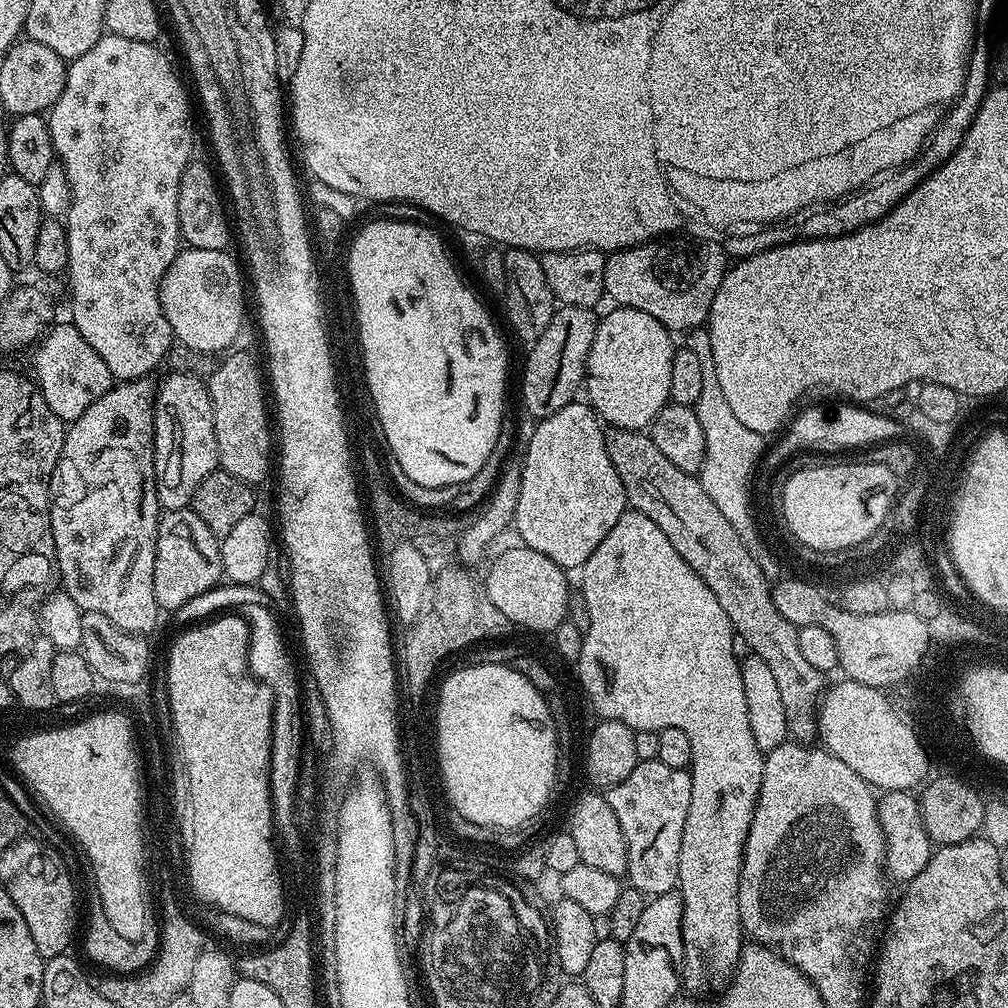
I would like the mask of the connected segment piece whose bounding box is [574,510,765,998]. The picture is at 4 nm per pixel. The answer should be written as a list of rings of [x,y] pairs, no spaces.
[[[626,510],[618,522],[614,522],[614,530],[602,538],[598,550],[590,554],[590,558],[582,569],[584,575],[584,588],[582,595],[586,598],[586,610],[590,610],[590,626],[583,633],[584,641],[580,651],[580,659],[575,661],[574,668],[580,671],[580,680],[584,686],[584,692],[592,703],[592,708],[597,712],[597,717],[605,720],[617,720],[626,726],[630,726],[634,733],[642,730],[661,732],[667,728],[677,728],[690,738],[692,747],[692,793],[690,794],[690,810],[686,810],[686,826],[682,834],[682,850],[678,854],[678,878],[680,883],[678,891],[682,898],[682,946],[684,947],[684,970],[682,973],[682,988],[689,997],[708,998],[713,994],[719,994],[732,983],[736,975],[736,968],[740,964],[740,954],[746,947],[746,933],[744,925],[740,923],[740,907],[738,906],[738,890],[740,889],[740,867],[744,857],[746,838],[750,830],[750,822],[754,818],[754,810],[758,802],[758,794],[762,790],[762,774],[764,773],[765,753],[761,752],[758,742],[754,742],[754,733],[750,731],[750,714],[746,714],[746,690],[742,687],[741,661],[736,660],[736,652],[732,649],[732,623],[726,618],[726,610],[718,606],[718,598],[698,578],[698,574],[670,546],[670,538],[662,534],[650,518],[641,512]]]

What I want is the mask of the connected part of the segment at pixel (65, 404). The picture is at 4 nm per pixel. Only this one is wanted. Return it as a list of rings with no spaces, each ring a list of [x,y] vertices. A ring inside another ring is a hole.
[[[68,322],[58,324],[49,327],[43,339],[35,345],[30,372],[46,398],[46,406],[54,410],[59,420],[71,422],[86,414],[102,394],[112,389],[114,381],[110,370],[106,370],[106,362],[94,354],[94,346],[82,338],[78,329]]]

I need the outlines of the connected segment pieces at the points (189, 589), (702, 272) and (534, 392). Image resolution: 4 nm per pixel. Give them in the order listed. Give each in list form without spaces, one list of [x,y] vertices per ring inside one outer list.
[[[191,507],[164,512],[156,531],[154,598],[157,609],[175,614],[192,598],[221,583],[224,576],[220,540]]]
[[[697,239],[696,244],[688,240],[680,240],[677,244],[664,243],[668,242],[640,244],[636,248],[624,248],[620,252],[611,253],[604,262],[604,290],[607,299],[613,300],[613,305],[642,310],[642,314],[658,318],[658,322],[662,322],[662,326],[666,326],[669,332],[687,334],[693,328],[707,325],[714,294],[718,294],[718,286],[726,271],[724,252],[720,249],[723,247],[719,243],[702,239]]]
[[[569,304],[557,307],[550,318],[550,326],[531,345],[524,364],[524,404],[535,418],[543,418],[573,403],[576,391],[586,380],[588,355],[594,342],[598,316],[591,308]]]

